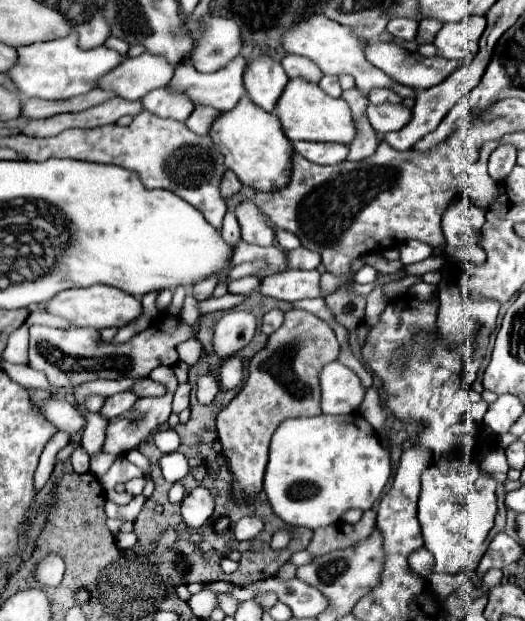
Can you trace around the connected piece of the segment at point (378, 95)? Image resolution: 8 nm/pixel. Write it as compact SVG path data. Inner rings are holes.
M375 88L375 90L371 90L371 94L369 94L369 102L371 104L385 104L385 102L393 102L393 104L397 104L397 102L401 102L403 98L401 96L397 96L393 90L389 90L389 88Z

